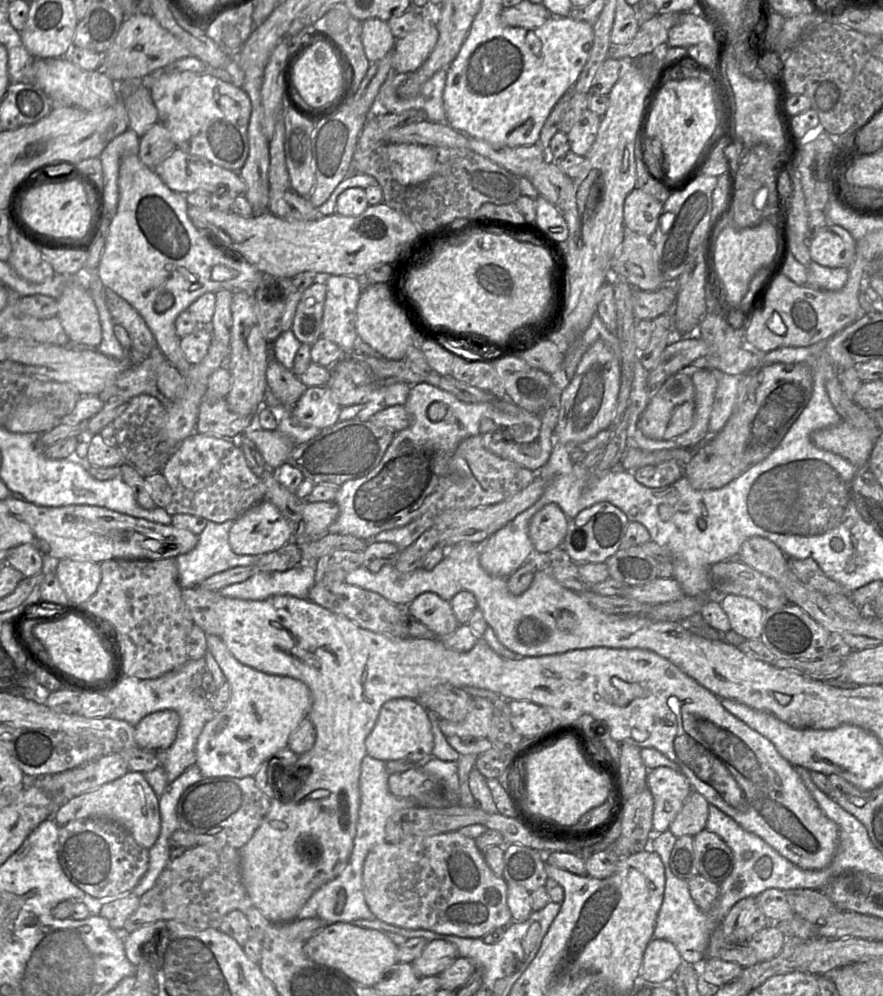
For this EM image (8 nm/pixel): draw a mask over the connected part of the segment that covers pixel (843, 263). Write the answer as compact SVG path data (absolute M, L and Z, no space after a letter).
M826 225L809 241L811 260L829 268L848 268L856 252L856 241L839 225Z

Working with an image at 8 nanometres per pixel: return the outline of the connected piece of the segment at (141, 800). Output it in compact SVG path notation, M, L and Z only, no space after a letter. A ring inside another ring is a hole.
M129 771L112 782L70 799L55 812L52 819L62 826L73 820L90 817L118 823L132 835L139 846L150 849L160 833L159 797L142 773Z

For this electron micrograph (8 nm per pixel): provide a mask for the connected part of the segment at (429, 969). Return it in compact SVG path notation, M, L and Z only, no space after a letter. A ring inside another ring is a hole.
M433 940L427 944L421 956L411 965L415 975L421 979L439 975L458 957L460 955L455 944L445 940Z

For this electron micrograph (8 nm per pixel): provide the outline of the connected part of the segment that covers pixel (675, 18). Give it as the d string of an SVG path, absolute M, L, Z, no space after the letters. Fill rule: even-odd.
M681 13L658 14L639 25L634 39L627 45L612 46L609 57L617 60L636 59L667 46L669 30L679 21Z

